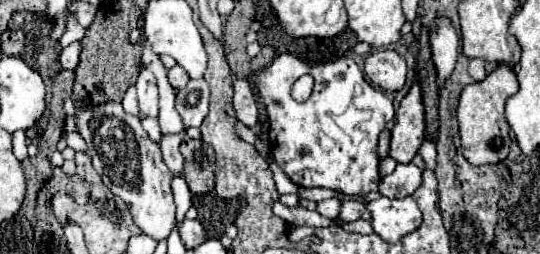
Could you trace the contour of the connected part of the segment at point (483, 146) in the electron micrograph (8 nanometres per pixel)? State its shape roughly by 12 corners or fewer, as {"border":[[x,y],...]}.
{"border":[[501,64],[457,106],[467,162],[497,164],[511,136],[505,102],[519,90]]}

